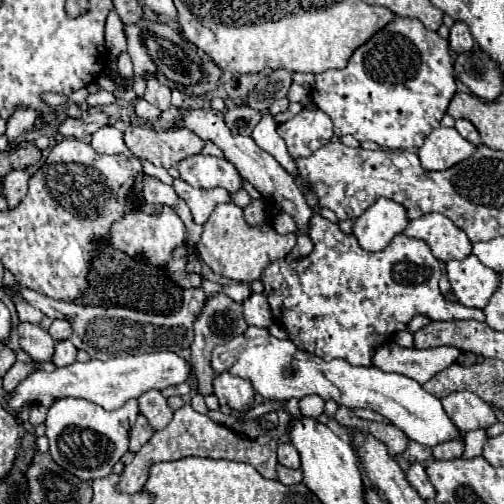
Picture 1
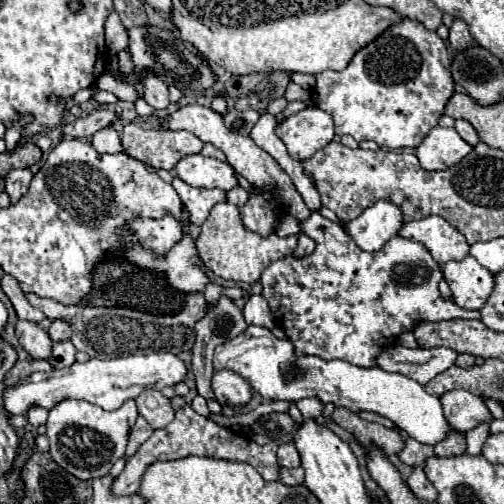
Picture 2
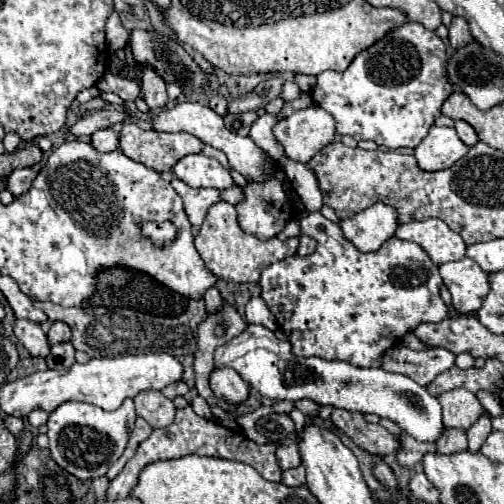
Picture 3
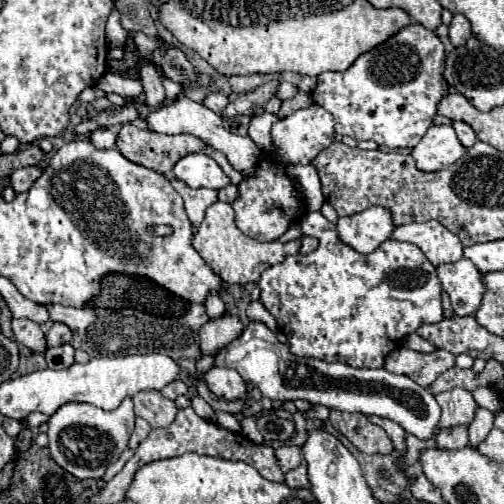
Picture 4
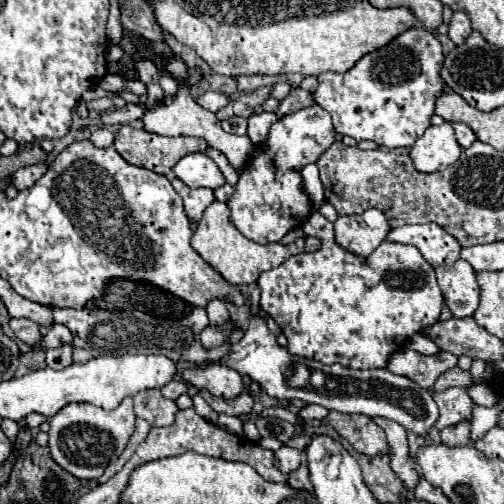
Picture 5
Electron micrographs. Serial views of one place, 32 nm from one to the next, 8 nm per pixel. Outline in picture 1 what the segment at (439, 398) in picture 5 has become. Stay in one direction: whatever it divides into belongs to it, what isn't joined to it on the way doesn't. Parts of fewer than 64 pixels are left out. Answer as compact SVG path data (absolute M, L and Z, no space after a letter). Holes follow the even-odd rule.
M466 390L452 392L450 396L442 398L442 406L462 432L488 428L498 422L490 404L484 402L482 398L478 398L476 394L466 392Z

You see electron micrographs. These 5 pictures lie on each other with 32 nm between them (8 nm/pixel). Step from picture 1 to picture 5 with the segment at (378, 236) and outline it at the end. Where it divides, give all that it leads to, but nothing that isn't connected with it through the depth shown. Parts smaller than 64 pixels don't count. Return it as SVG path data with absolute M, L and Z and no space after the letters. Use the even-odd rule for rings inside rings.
M368 208L366 212L354 216L340 216L334 222L334 228L336 242L360 256L372 254L390 232L388 216L384 216L378 208Z

